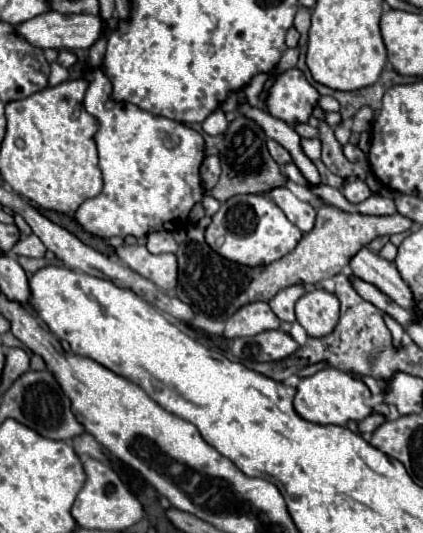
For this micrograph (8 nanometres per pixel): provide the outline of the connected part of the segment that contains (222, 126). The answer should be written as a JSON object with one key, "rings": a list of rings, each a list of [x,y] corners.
{"rings":[[[221,108],[215,110],[215,112],[203,122],[203,130],[205,130],[207,134],[211,134],[211,136],[215,136],[215,134],[223,134],[223,132],[227,130],[227,126],[229,126],[229,122],[225,120],[225,114],[223,114]]]}

